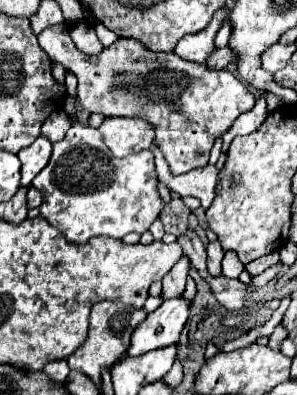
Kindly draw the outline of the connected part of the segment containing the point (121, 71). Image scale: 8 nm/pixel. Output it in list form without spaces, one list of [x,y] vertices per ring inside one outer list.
[[[58,23],[38,33],[38,43],[52,61],[62,63],[66,69],[70,69],[78,77],[78,101],[82,109],[86,109],[88,113],[100,113],[104,117],[146,119],[156,129],[154,145],[162,151],[166,163],[170,165],[172,175],[182,175],[196,167],[206,165],[214,139],[220,133],[228,131],[234,119],[250,111],[256,103],[256,97],[248,91],[248,87],[244,87],[230,71],[226,69],[216,71],[216,69],[210,69],[206,63],[190,63],[180,59],[176,53],[154,53],[142,43],[138,43],[138,39],[116,39],[110,47],[102,51],[102,55],[90,57],[74,47],[68,25]]]

